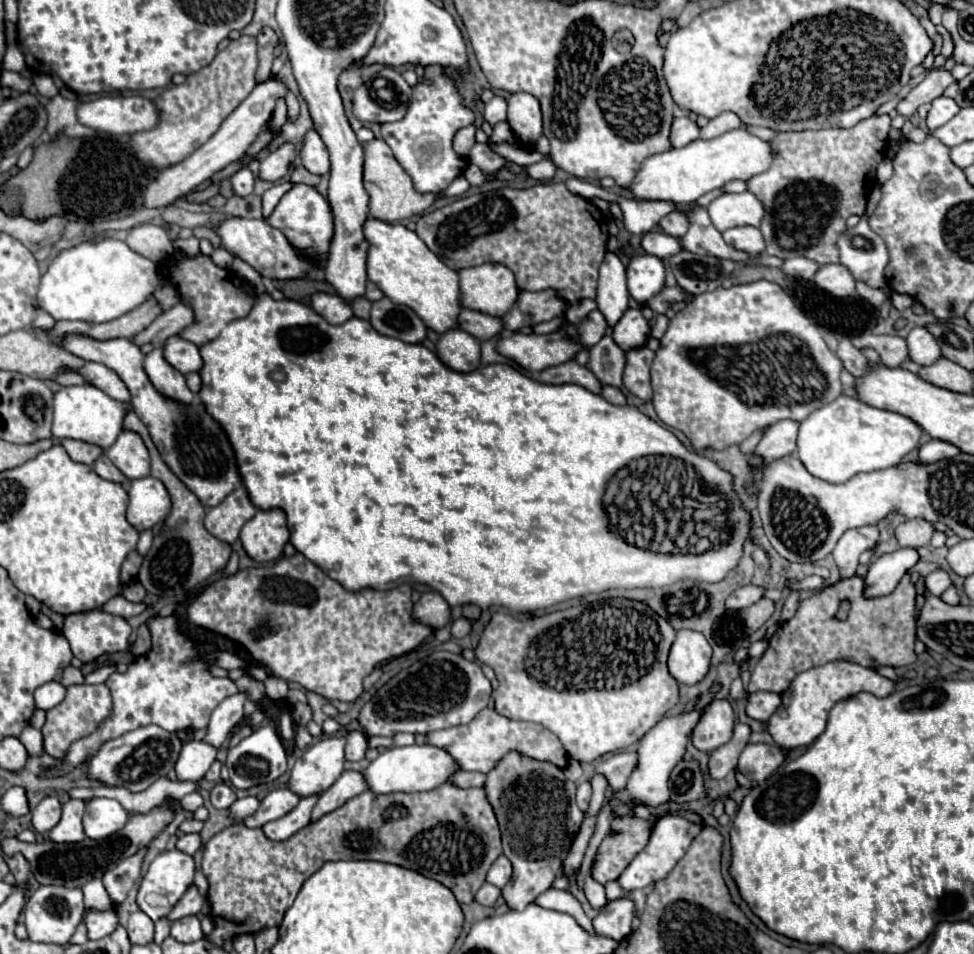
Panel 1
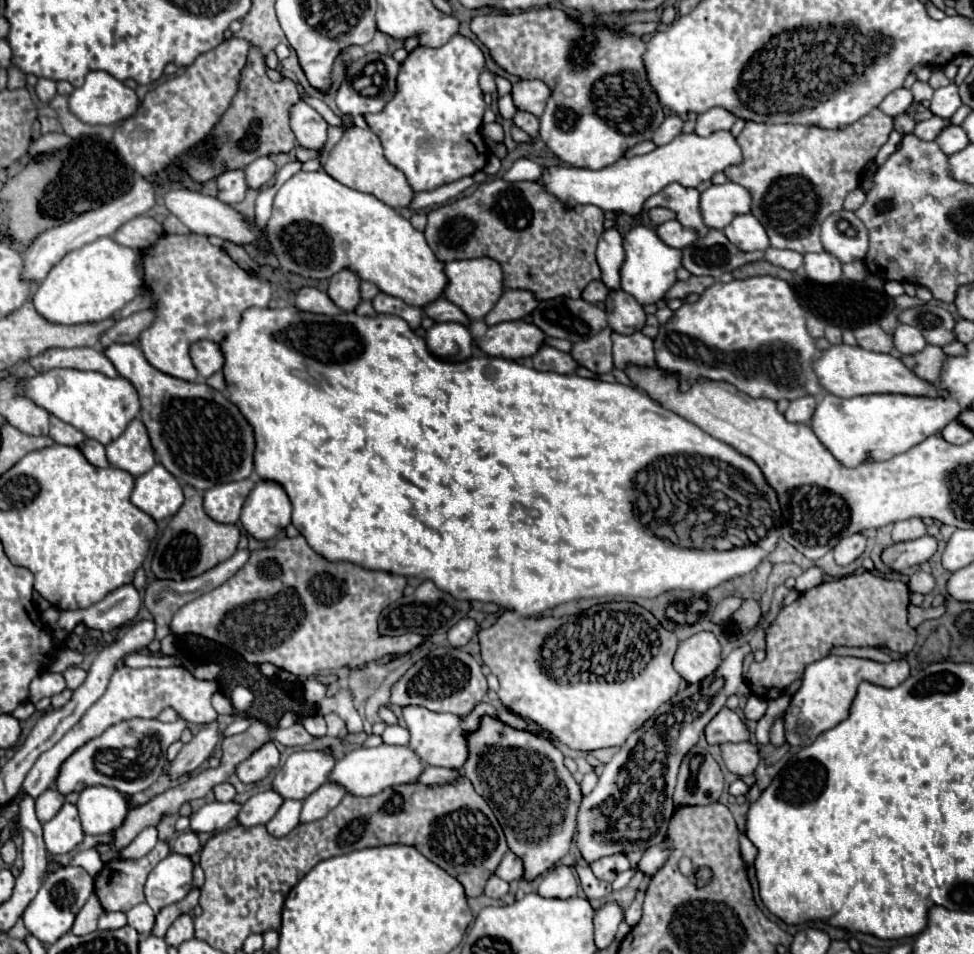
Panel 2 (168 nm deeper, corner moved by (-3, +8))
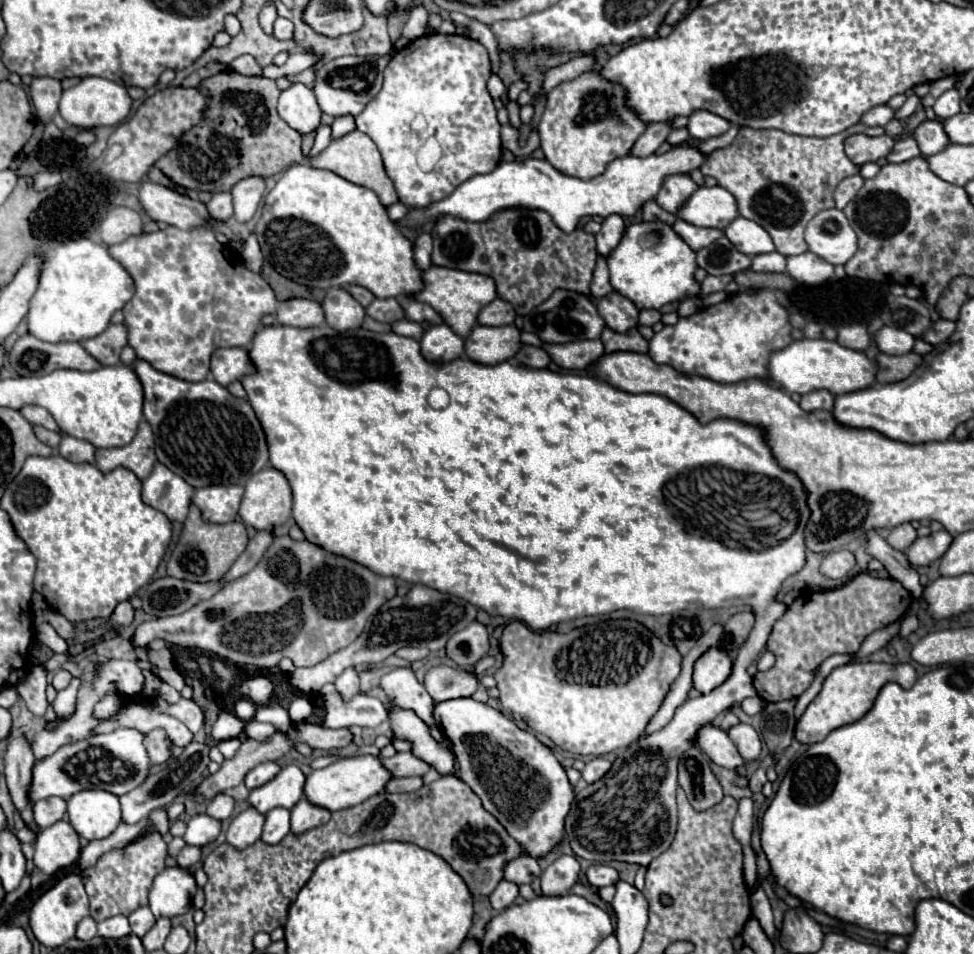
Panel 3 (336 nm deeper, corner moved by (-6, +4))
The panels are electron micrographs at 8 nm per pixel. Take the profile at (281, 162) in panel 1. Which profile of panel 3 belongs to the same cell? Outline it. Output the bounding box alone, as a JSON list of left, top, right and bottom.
[232,177,266,221]

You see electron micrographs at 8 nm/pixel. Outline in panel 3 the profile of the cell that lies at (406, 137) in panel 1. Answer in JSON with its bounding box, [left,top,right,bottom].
[356,33,502,207]

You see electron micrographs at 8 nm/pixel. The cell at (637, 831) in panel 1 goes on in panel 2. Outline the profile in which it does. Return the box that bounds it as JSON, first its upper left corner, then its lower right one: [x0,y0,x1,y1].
[591,855,629,883]

